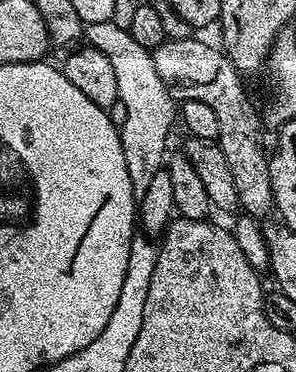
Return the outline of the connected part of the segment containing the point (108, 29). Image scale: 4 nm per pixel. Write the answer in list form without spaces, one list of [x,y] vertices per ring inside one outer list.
[[[89,23],[85,26],[86,45],[97,48],[117,75],[119,102],[124,108],[124,120],[119,126],[121,148],[125,152],[125,164],[129,168],[129,184],[133,184],[136,195],[143,195],[158,170],[164,169],[167,154],[167,137],[171,125],[177,122],[177,102],[171,91],[157,76],[151,51],[146,50],[125,28],[117,28],[115,23]]]

